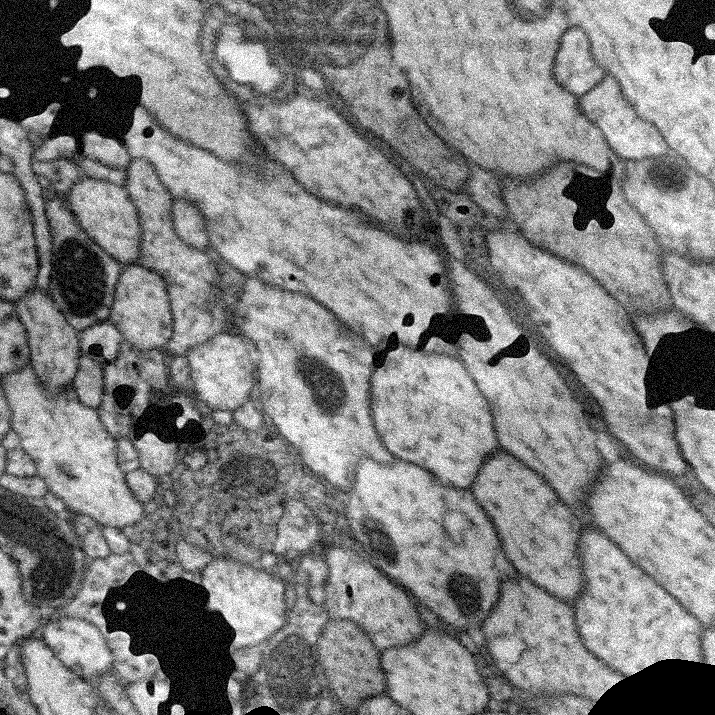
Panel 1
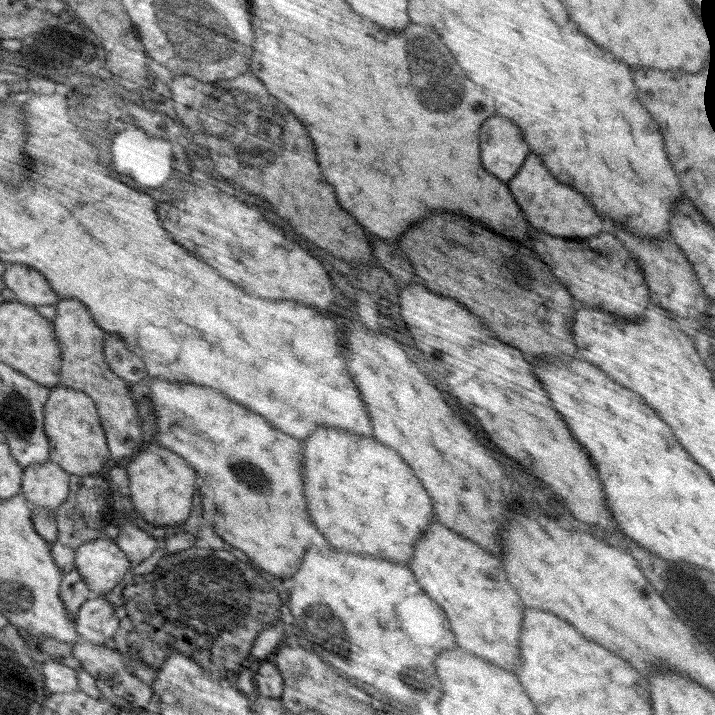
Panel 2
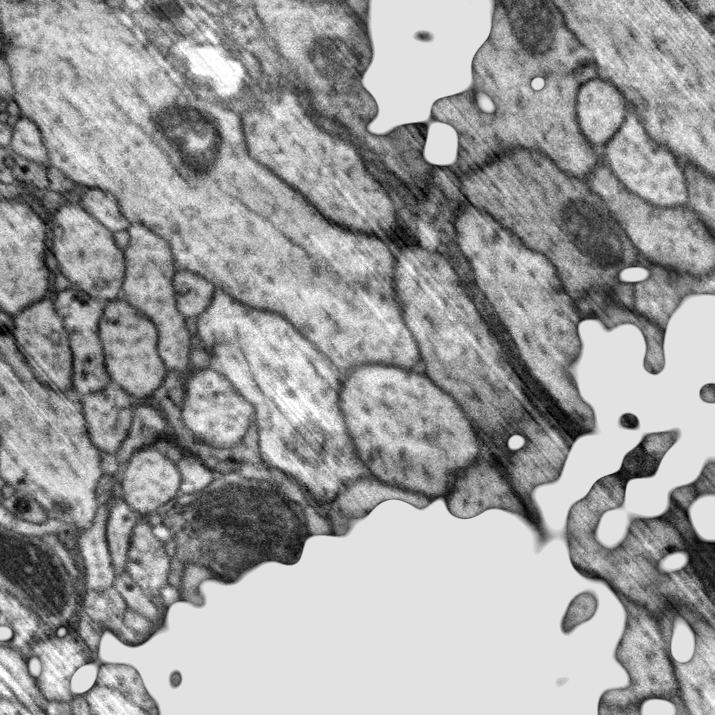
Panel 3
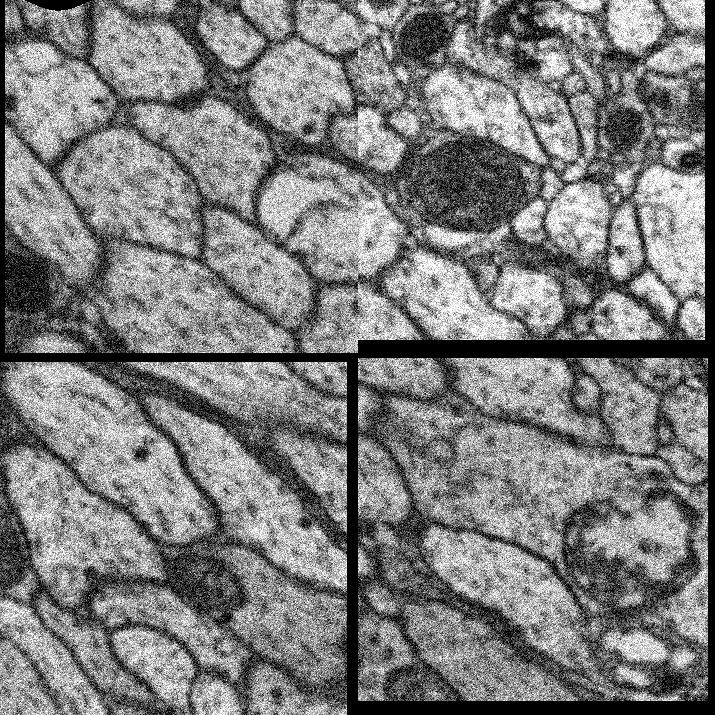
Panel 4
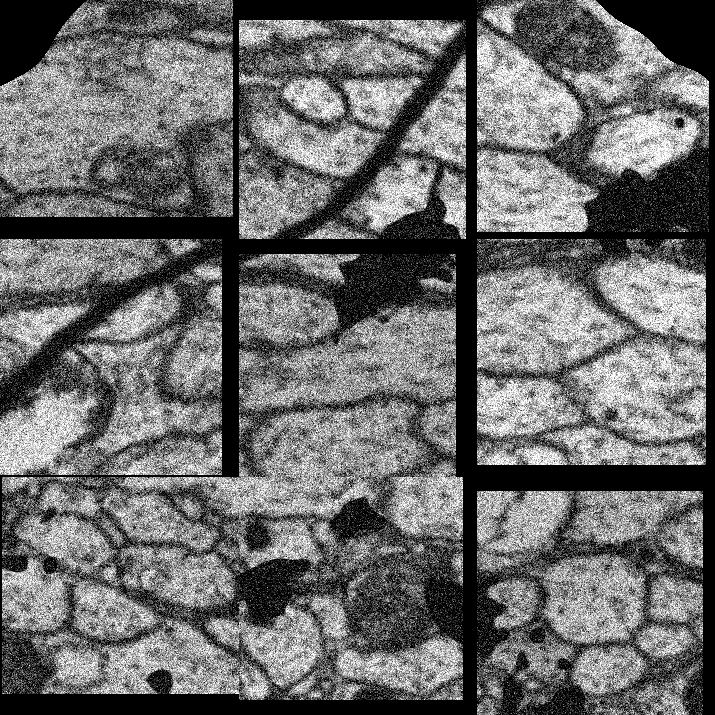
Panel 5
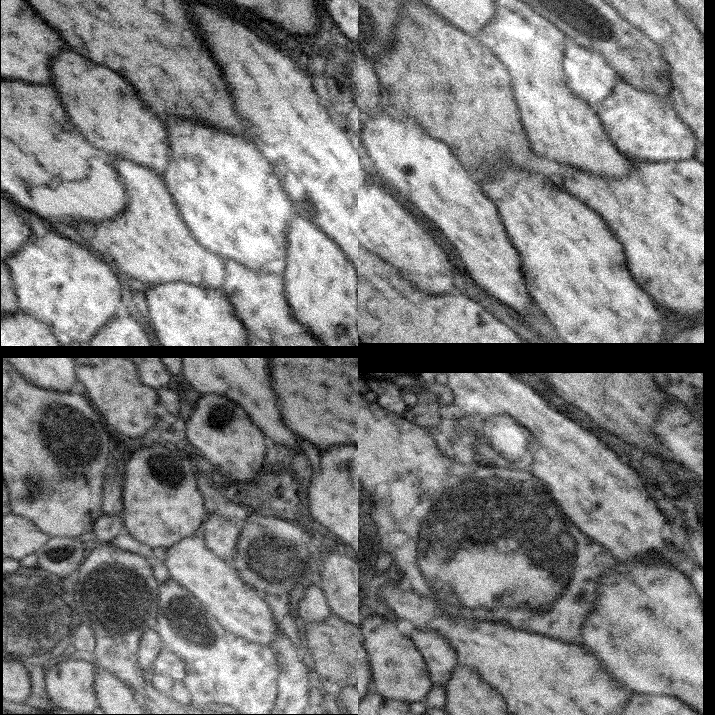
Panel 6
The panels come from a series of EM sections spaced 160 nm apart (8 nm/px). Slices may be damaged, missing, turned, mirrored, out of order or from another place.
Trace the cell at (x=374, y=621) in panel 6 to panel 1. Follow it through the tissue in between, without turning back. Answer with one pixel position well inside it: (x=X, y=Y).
(x=104, y=210)

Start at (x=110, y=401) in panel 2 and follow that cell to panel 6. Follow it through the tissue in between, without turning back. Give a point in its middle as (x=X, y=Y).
(x=476, y=706)

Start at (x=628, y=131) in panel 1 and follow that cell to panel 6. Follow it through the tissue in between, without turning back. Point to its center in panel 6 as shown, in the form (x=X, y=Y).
(x=636, y=121)

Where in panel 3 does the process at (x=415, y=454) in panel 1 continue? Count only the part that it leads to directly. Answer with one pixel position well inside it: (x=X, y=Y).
(x=415, y=437)

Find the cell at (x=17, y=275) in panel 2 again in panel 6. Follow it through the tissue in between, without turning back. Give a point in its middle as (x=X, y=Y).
(x=439, y=654)

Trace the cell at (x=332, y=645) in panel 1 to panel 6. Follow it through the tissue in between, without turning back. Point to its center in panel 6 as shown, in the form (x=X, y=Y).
(x=342, y=652)

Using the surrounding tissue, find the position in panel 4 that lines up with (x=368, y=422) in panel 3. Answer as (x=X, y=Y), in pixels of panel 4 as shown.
(x=375, y=319)

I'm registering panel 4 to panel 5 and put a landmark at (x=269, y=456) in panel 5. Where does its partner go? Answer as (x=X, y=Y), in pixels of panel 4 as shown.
(x=459, y=388)

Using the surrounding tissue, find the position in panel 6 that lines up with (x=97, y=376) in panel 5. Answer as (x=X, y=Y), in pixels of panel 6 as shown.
(x=572, y=573)

